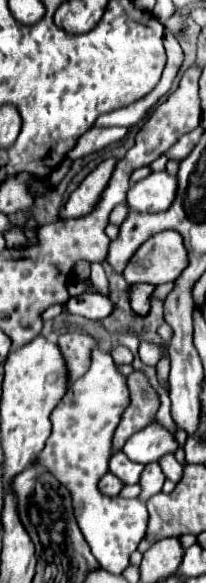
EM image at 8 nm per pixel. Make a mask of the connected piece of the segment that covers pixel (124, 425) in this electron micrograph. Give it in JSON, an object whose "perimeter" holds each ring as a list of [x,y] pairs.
{"perimeter":[[[132,370],[130,376],[126,376],[128,390],[130,390],[130,404],[122,414],[122,420],[114,432],[112,438],[112,452],[120,452],[124,442],[136,434],[138,430],[146,428],[150,422],[154,422],[154,416],[160,408],[160,398],[154,386],[150,384],[148,376],[140,370]]]}

